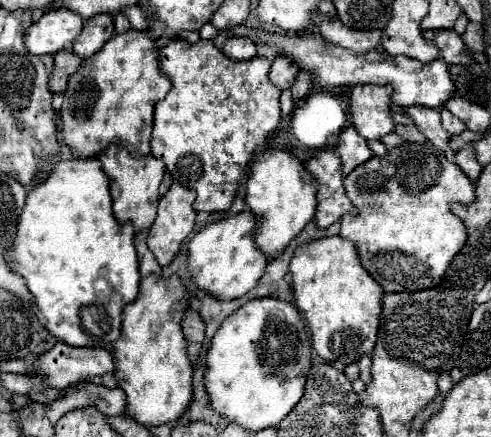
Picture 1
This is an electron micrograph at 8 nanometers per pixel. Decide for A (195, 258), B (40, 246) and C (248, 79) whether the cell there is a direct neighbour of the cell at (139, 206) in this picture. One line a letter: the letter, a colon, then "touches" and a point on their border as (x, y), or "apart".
A: apart
B: touches (111, 198)
C: touches (159, 160)

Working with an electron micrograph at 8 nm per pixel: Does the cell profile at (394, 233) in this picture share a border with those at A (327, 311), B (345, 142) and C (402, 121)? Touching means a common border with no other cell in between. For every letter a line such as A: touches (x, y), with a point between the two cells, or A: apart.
A: touches (361, 263)
B: touches (357, 165)
C: touches (415, 142)

